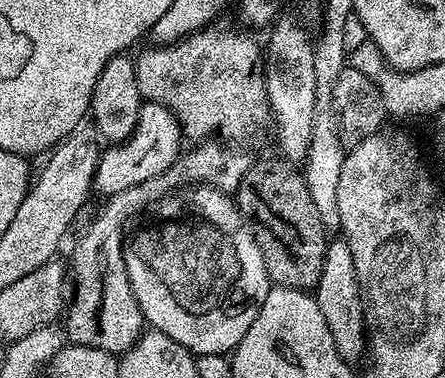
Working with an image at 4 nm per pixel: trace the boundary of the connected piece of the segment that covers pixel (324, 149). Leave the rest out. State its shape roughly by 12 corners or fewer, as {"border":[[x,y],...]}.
{"border":[[342,31],[314,43],[316,101],[304,178],[326,229],[340,228],[336,193],[347,148],[330,94],[347,66]]}

